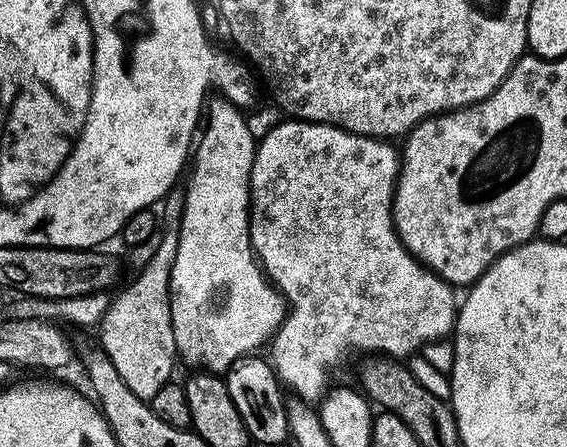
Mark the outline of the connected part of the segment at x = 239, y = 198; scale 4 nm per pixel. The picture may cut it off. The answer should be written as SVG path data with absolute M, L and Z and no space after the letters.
M217 98L221 99L208 100L207 118L200 132L199 142L191 155L179 249L170 269L169 285L176 354L181 354L189 363L198 363L201 366L198 368L209 373L224 373L240 355L256 352L261 349L257 347L263 346L264 343L266 346L287 314L287 304L281 292L276 289L270 290L269 303L264 303L265 290L271 287L271 283L268 278L262 277L263 268L249 241L249 174L253 168L255 140L247 127L242 108L238 107L232 98Z

